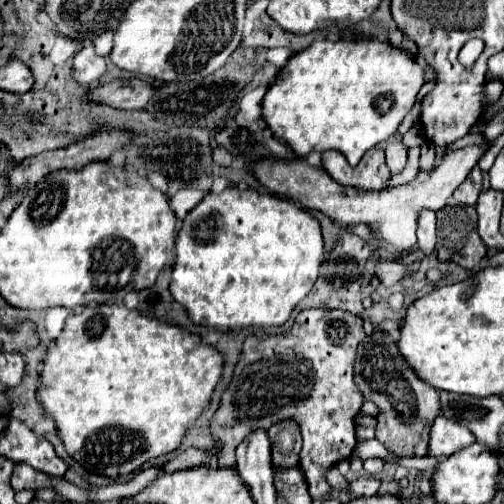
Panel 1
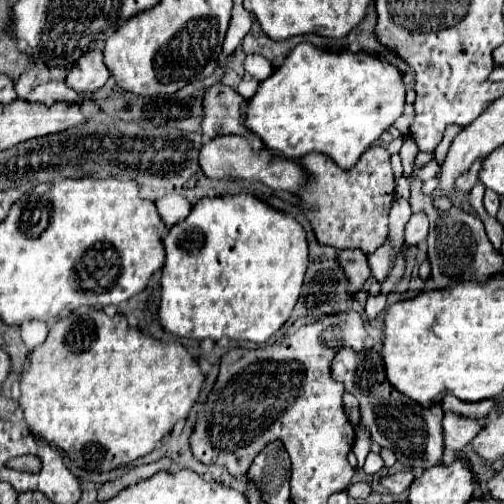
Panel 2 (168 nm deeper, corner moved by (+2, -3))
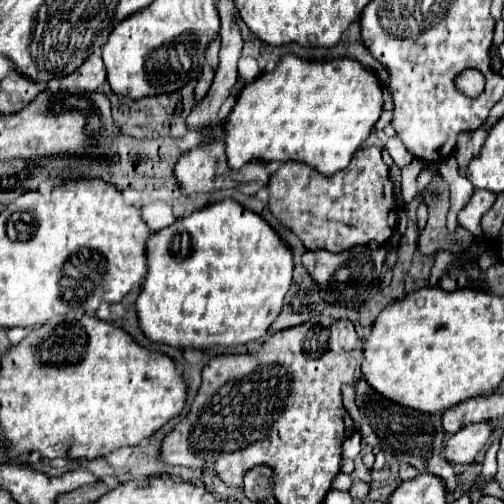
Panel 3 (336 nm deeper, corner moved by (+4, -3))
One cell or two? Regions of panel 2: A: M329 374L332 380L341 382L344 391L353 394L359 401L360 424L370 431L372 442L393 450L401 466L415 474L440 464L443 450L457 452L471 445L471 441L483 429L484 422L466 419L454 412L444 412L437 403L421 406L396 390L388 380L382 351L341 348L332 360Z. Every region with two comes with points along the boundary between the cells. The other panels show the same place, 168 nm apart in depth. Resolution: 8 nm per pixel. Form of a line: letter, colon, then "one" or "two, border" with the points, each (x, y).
A: two, border (444, 412), (441, 419), (444, 449)

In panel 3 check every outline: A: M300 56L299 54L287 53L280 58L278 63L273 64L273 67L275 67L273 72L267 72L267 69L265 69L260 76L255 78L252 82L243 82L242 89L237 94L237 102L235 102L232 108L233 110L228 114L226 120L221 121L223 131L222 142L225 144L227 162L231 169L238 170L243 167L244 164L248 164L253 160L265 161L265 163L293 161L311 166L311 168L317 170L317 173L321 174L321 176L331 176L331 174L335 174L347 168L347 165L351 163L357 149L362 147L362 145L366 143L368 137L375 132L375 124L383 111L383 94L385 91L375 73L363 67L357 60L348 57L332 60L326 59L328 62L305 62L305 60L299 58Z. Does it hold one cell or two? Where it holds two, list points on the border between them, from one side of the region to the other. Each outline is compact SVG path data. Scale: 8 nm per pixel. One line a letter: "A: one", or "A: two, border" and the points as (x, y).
A: one

